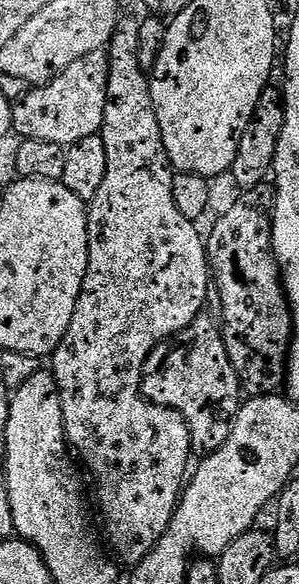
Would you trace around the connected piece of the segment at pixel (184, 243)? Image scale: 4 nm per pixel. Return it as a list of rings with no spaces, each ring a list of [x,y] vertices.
[[[121,19],[112,42],[106,49],[108,61],[110,62],[110,78],[108,79],[108,97],[106,98],[106,114],[104,115],[104,126],[102,135],[106,142],[106,179],[98,194],[90,202],[88,209],[88,273],[84,279],[84,285],[80,291],[80,297],[76,299],[74,318],[70,322],[70,330],[62,338],[62,342],[50,357],[50,371],[56,378],[56,384],[60,388],[60,401],[62,402],[62,414],[64,415],[64,434],[74,449],[75,455],[88,463],[92,476],[96,479],[96,496],[100,499],[100,512],[104,515],[104,528],[108,531],[108,540],[112,543],[111,551],[117,557],[135,566],[154,550],[154,546],[166,534],[166,530],[172,521],[172,515],[180,503],[182,489],[186,484],[186,477],[190,472],[188,459],[193,459],[192,439],[188,423],[184,420],[181,412],[175,412],[172,408],[163,408],[157,404],[151,404],[140,390],[140,383],[144,380],[144,367],[150,358],[150,354],[162,341],[168,340],[175,332],[183,328],[189,328],[196,321],[197,316],[205,311],[207,302],[207,284],[210,279],[210,265],[208,263],[208,249],[205,237],[195,223],[187,220],[178,206],[174,206],[174,186],[172,177],[174,169],[172,161],[168,159],[168,151],[162,142],[162,130],[158,126],[158,118],[152,101],[152,86],[149,73],[140,65],[140,24],[136,20]]]

